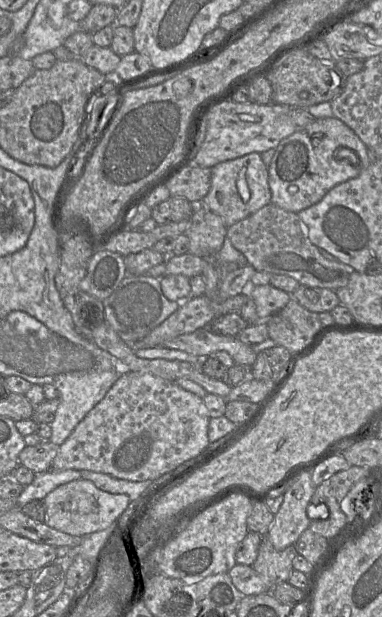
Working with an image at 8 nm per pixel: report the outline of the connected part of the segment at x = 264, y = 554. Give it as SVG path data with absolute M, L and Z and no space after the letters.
M262 536L258 556L252 567L272 589L277 584L288 581L289 575L294 570L292 562L296 554L293 545L278 551L273 547L267 536Z

